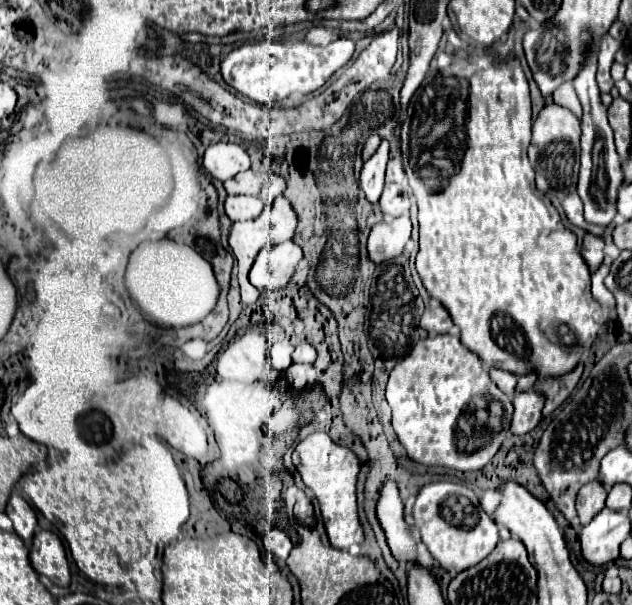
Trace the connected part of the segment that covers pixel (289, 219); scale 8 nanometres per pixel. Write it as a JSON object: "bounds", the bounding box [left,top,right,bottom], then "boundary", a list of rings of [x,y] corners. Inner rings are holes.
{"bounds":[229,198,297,306],"boundary":[[[275,198],[275,202],[271,206],[265,206],[263,214],[257,220],[251,220],[251,222],[235,222],[233,224],[231,234],[229,234],[229,246],[231,246],[231,250],[235,254],[235,260],[237,260],[237,266],[239,266],[241,300],[243,300],[245,306],[255,304],[259,300],[259,296],[261,296],[261,292],[255,286],[251,286],[251,282],[249,282],[249,270],[251,270],[257,254],[265,246],[293,240],[295,232],[297,232],[297,214],[295,214],[293,206],[289,206],[289,202],[285,198]]]}

